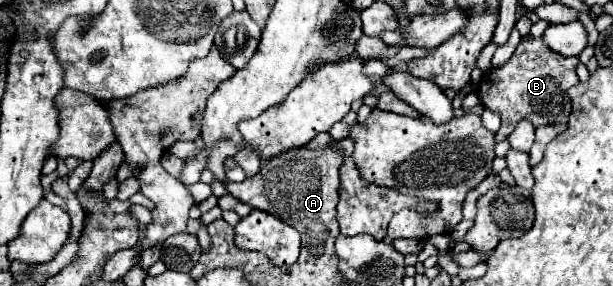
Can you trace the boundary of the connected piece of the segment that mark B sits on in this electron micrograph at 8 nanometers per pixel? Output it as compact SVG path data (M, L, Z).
M525 39L517 45L513 57L505 65L485 71L477 85L477 95L483 107L501 115L501 129L495 135L497 141L505 141L521 119L531 121L535 127L567 123L571 113L571 99L567 91L579 83L575 73L577 63L579 57L563 57L551 51L543 39Z

